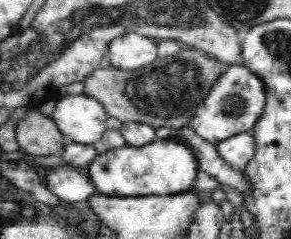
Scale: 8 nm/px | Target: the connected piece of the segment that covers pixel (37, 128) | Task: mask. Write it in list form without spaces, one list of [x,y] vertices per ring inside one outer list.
[[[37,106],[29,111],[17,125],[17,143],[25,153],[34,156],[59,155],[65,148],[65,137],[51,117],[44,115]]]

